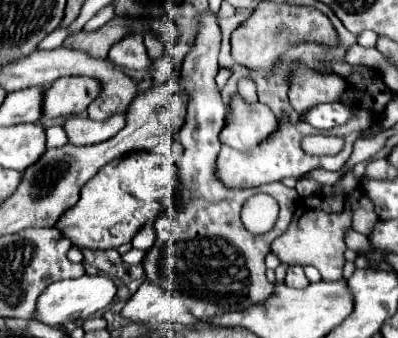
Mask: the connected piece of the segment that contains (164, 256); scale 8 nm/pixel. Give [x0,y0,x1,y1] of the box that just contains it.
[143,16,297,322]

